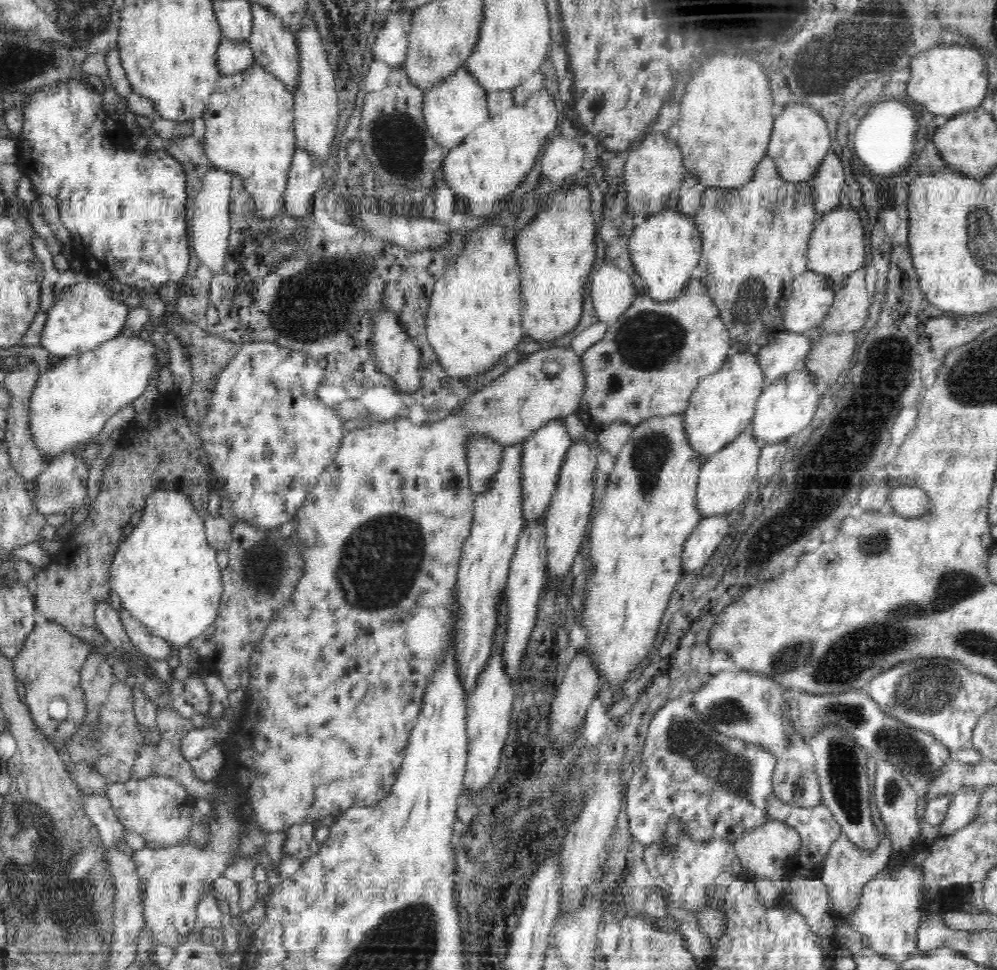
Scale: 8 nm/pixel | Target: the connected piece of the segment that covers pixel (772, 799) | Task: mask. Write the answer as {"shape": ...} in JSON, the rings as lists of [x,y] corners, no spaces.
{"shape":[[[773,792],[768,795],[766,808],[767,816],[773,825],[784,824],[795,828],[801,840],[801,847],[797,854],[788,856],[782,862],[785,878],[792,881],[800,881],[802,878],[816,879],[821,874],[821,864],[824,862],[828,850],[841,833],[840,825],[832,817],[830,809],[825,805],[814,806],[814,808],[792,807],[778,799]]]}

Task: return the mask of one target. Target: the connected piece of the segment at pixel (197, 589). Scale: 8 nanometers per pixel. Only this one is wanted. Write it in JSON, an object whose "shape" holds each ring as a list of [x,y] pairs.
{"shape":[[[157,488],[146,500],[144,513],[141,520],[134,526],[130,534],[119,544],[110,568],[109,586],[120,597],[121,606],[126,609],[135,619],[138,619],[150,631],[150,634],[159,636],[176,647],[188,645],[192,639],[203,634],[209,627],[220,608],[220,600],[224,589],[220,566],[216,562],[216,551],[209,545],[205,535],[203,517],[194,510],[191,500],[184,493]]]}

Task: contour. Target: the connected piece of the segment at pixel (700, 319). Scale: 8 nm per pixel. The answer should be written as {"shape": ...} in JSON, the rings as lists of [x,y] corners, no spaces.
{"shape":[[[694,277],[688,281],[685,286],[685,291],[674,300],[668,300],[664,302],[656,302],[652,300],[648,295],[638,294],[634,299],[634,302],[630,305],[630,308],[620,315],[620,318],[611,324],[607,333],[597,343],[587,349],[581,356],[581,363],[583,364],[584,373],[584,392],[582,400],[580,401],[578,410],[575,412],[579,419],[587,427],[588,431],[598,434],[601,430],[601,426],[604,424],[610,424],[610,422],[627,422],[632,427],[638,426],[642,420],[646,418],[652,418],[652,416],[670,416],[670,415],[682,415],[688,406],[690,396],[696,387],[699,380],[704,376],[708,376],[713,372],[716,372],[721,366],[724,360],[726,360],[732,351],[732,340],[729,337],[728,329],[725,327],[724,321],[719,317],[719,310],[710,298],[707,288],[703,285],[701,277]]]}

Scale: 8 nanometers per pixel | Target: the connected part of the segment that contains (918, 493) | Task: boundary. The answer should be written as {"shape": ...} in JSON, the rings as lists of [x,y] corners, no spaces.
{"shape":[[[898,485],[888,495],[892,512],[906,518],[916,518],[927,514],[930,498],[926,491],[914,485]]]}

